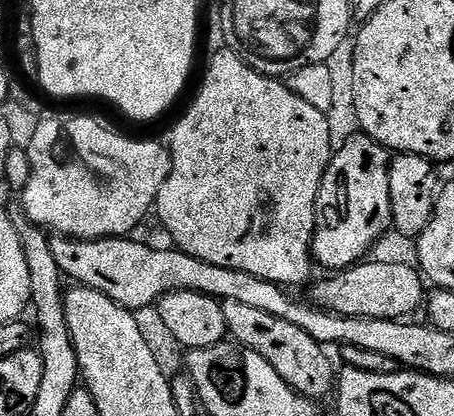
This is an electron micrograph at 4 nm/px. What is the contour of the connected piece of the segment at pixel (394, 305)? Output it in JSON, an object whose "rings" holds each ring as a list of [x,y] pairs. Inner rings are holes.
{"rings":[[[360,261],[353,267],[345,267],[342,271],[327,277],[331,279],[323,279],[320,283],[312,282],[309,299],[322,311],[331,311],[335,315],[403,321],[414,316],[411,314],[418,307],[420,310],[425,303],[425,280],[412,264],[411,267],[407,261],[400,261],[397,265]]]}

